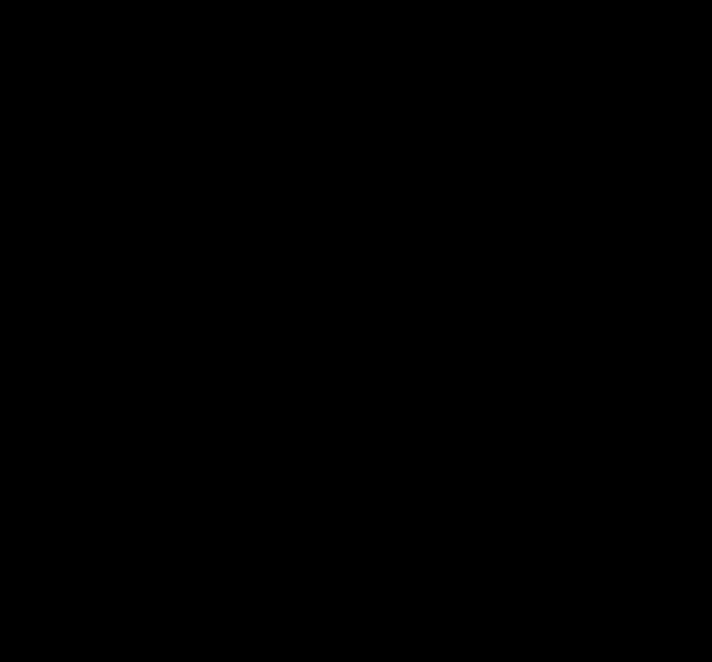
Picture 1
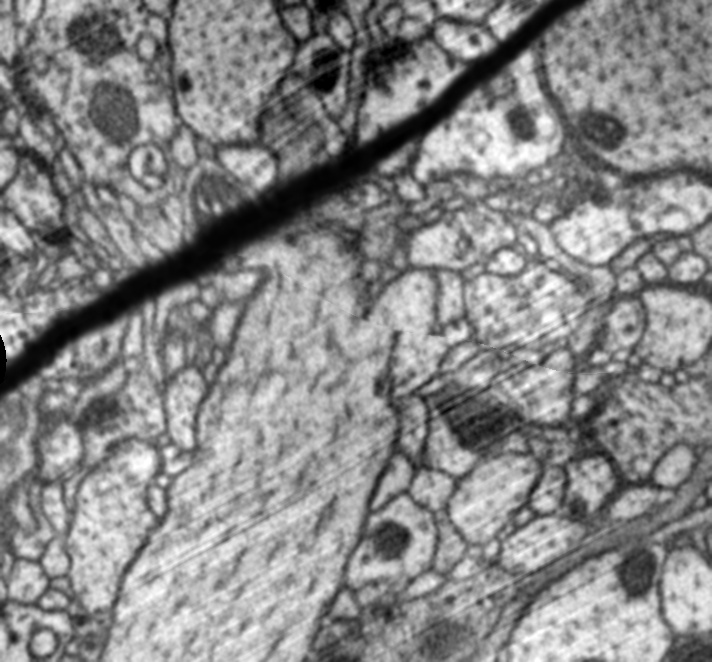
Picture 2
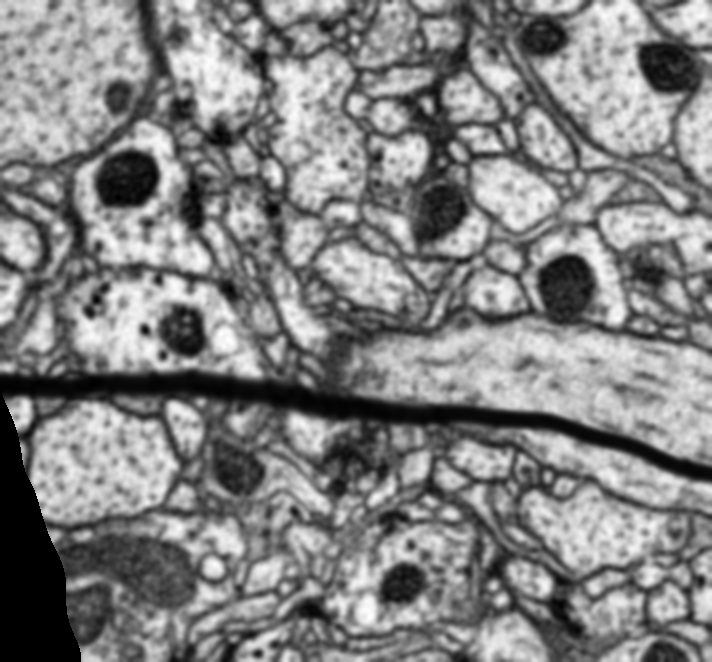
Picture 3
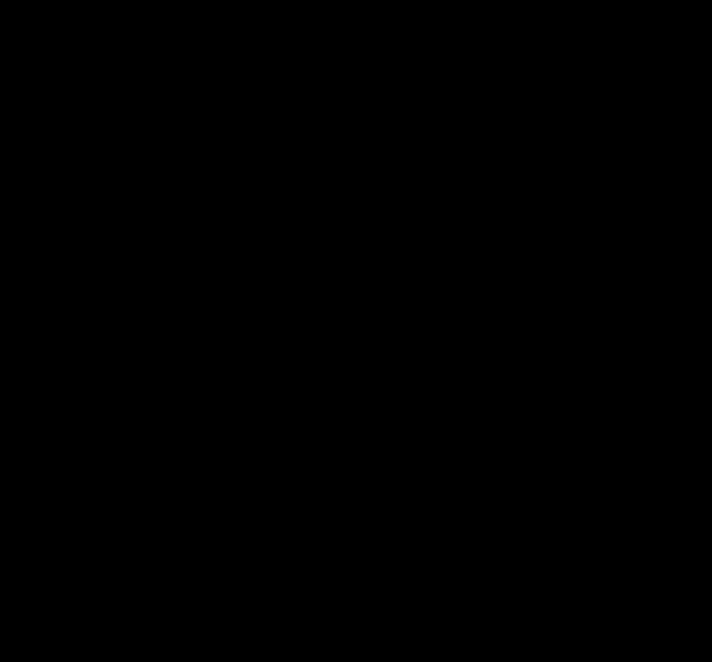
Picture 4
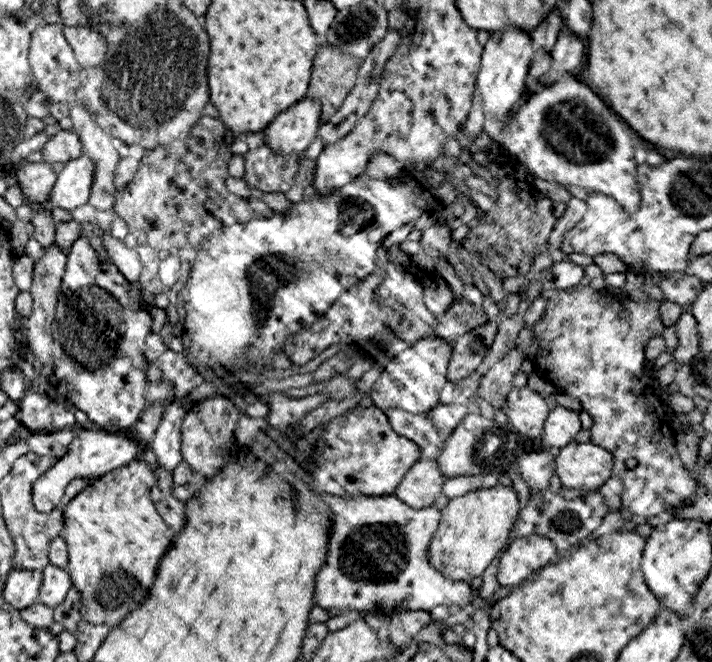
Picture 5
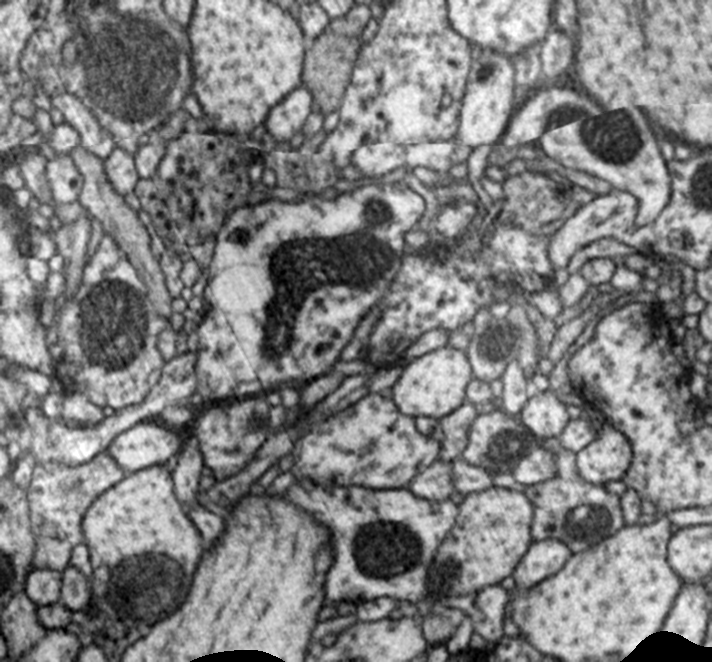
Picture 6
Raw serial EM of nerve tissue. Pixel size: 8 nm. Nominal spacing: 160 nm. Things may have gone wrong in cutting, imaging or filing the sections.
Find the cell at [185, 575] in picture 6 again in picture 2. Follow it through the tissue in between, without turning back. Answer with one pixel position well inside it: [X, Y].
[111, 516]

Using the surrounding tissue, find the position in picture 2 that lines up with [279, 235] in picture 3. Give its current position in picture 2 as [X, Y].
[451, 255]

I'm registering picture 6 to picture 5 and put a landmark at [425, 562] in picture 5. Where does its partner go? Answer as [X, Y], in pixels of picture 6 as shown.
[443, 561]

